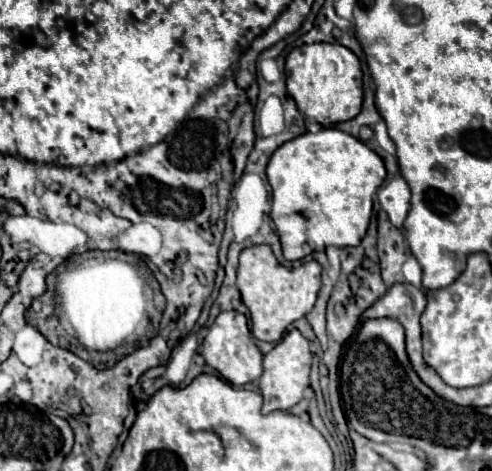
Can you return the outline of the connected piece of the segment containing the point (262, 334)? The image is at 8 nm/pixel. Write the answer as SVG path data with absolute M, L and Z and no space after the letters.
M252 245L240 253L238 289L252 317L252 335L260 341L280 341L286 327L312 311L320 291L320 271L316 261L306 261L298 267L284 267L276 261L270 245Z

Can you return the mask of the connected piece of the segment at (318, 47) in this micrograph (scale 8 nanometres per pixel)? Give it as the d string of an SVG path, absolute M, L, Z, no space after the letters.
M336 43L302 45L286 57L286 87L300 113L316 119L322 127L332 127L354 119L362 109L362 69L358 57Z

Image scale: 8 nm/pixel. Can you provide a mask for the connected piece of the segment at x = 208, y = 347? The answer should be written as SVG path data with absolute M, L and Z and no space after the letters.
M222 311L216 317L216 321L210 327L210 333L204 337L200 353L210 367L214 367L228 383L236 387L252 383L262 375L262 353L252 341L246 317L238 311Z

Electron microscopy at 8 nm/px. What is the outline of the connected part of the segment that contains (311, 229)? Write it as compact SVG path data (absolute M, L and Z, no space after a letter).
M320 129L318 133L304 133L280 145L270 157L266 177L274 193L270 217L276 223L276 233L280 237L284 257L288 261L298 261L314 251L324 251L330 245L334 247L360 245L370 223L374 195L378 187L384 183L386 169L384 161L356 137L338 129Z

